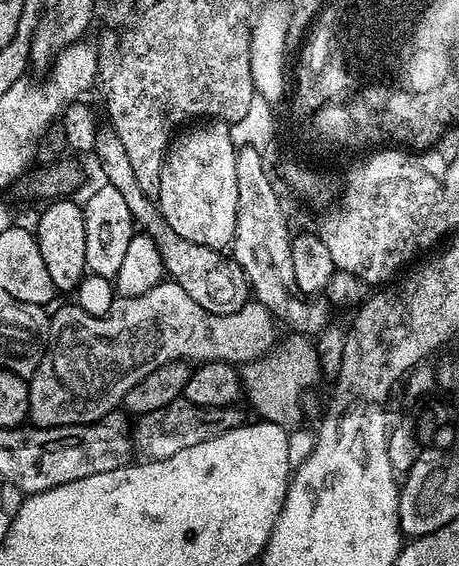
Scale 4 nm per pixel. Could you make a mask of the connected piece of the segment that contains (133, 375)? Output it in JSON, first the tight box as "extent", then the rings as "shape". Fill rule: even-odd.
{"extent":[28,282,278,428],"shape":[[[159,282],[138,297],[115,299],[113,306],[108,310],[108,314],[103,316],[93,316],[77,306],[62,308],[58,313],[53,313],[50,316],[50,339],[46,342],[46,353],[42,356],[40,366],[28,380],[30,385],[29,423],[40,428],[63,428],[69,424],[90,424],[93,420],[98,420],[102,416],[107,416],[109,412],[115,411],[121,405],[124,394],[128,394],[128,390],[132,390],[132,386],[136,386],[136,382],[140,382],[140,378],[144,378],[144,374],[152,374],[152,370],[164,366],[168,360],[181,360],[183,362],[225,360],[238,364],[258,360],[275,347],[276,341],[274,342],[274,339],[277,338],[278,332],[274,329],[274,323],[276,323],[274,313],[257,302],[247,302],[240,311],[232,314],[206,312],[204,306],[196,306],[196,302],[192,302],[192,298],[188,298],[188,294],[184,294],[182,287],[173,282]]]}

